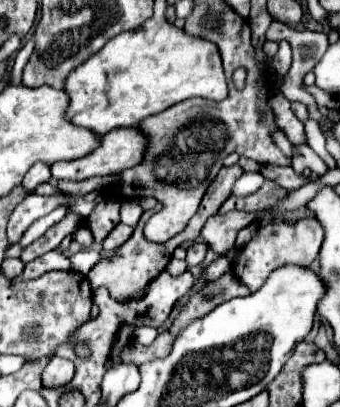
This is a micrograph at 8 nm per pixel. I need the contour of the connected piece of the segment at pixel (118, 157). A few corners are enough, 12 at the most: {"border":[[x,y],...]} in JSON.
{"border":[[138,127],[112,129],[86,157],[52,165],[56,179],[116,175],[142,161]]}

